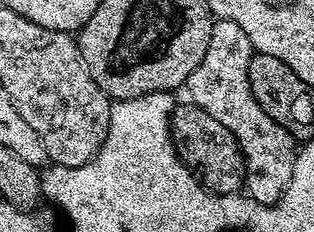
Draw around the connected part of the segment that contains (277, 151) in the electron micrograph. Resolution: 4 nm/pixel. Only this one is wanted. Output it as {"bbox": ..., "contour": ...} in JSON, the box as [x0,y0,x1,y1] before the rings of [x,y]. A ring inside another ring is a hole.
{"bbox":[185,20,297,204],"contour":[[[215,20],[213,34],[209,34],[209,50],[205,50],[205,58],[189,74],[185,85],[190,103],[197,105],[205,114],[217,118],[229,134],[237,142],[243,155],[243,183],[246,195],[259,204],[276,204],[283,197],[289,182],[293,178],[297,141],[289,134],[253,98],[253,90],[249,86],[249,58],[253,49],[245,30],[237,26],[237,22]]]}

